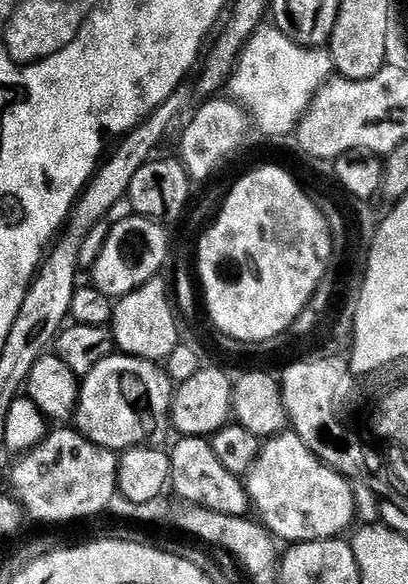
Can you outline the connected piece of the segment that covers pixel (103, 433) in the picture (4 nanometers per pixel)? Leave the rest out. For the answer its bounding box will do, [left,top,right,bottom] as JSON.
[72,353,162,453]

